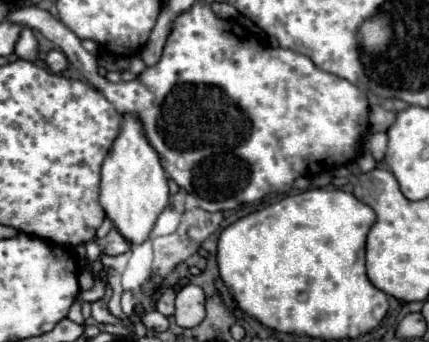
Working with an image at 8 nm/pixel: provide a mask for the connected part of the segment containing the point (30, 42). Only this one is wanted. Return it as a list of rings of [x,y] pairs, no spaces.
[[[22,26],[20,38],[16,42],[16,56],[22,58],[22,60],[30,60],[30,62],[34,62],[38,58],[38,42],[36,42],[36,36],[26,26]]]

